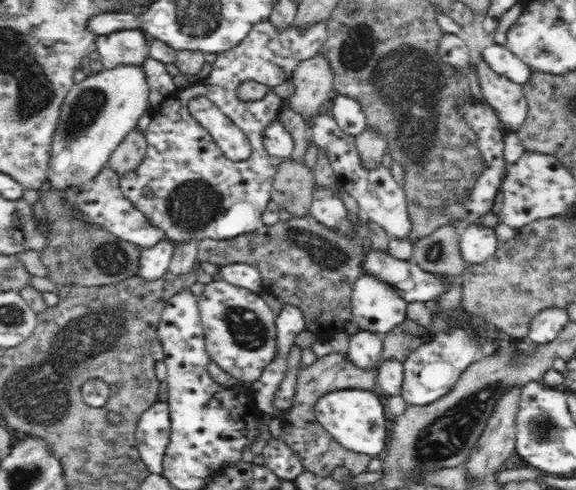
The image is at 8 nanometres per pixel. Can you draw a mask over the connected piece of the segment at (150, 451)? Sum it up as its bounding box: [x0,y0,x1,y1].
[135,401,170,474]

